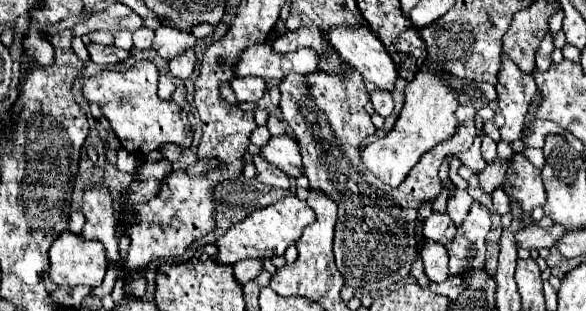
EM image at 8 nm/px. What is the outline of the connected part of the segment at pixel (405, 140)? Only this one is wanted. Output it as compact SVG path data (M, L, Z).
M420 71L414 81L408 83L406 87L406 103L402 107L402 113L394 125L394 129L370 143L364 151L362 151L362 161L364 165L380 179L384 179L386 185L400 185L406 175L410 173L410 169L420 161L420 157L424 153L428 153L432 147L436 147L438 143L446 141L448 137L452 137L458 129L458 119L456 119L456 109L458 109L458 97L454 93L454 89L448 85L446 77L444 81L440 81L440 77L432 71Z

